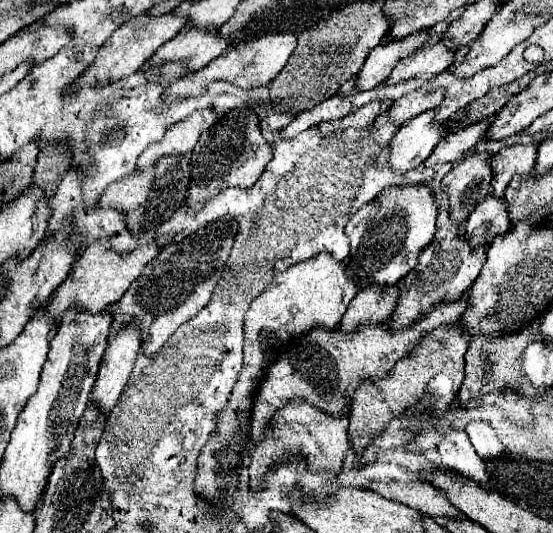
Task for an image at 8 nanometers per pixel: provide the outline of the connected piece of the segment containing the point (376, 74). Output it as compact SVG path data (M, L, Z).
M426 28L426 30L418 30L414 34L408 34L400 40L388 40L388 42L378 44L376 48L372 48L366 58L366 64L358 72L356 90L372 90L378 84L382 84L390 76L390 72L398 64L398 60L410 56L416 48L426 44L430 38L432 38L432 34Z

